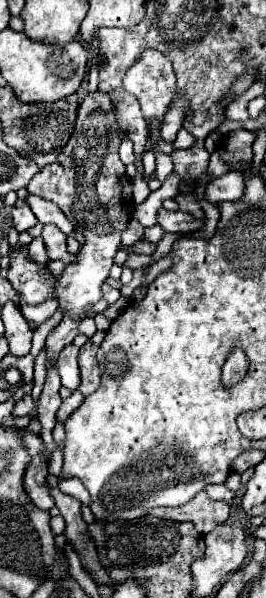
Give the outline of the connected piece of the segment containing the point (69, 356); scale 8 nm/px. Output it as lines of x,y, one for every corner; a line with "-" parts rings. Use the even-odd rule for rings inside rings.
69,344
69,346
63,348
63,352
59,354
59,360
57,360
57,370
59,370
59,376
61,376
61,384
67,390
77,390
77,386
79,386
77,354
79,354
79,348

